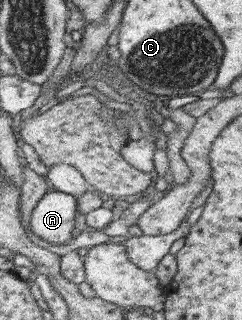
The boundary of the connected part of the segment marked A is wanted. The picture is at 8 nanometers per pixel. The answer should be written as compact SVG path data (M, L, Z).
M49 189L30 213L29 230L42 241L62 245L74 238L76 199Z

